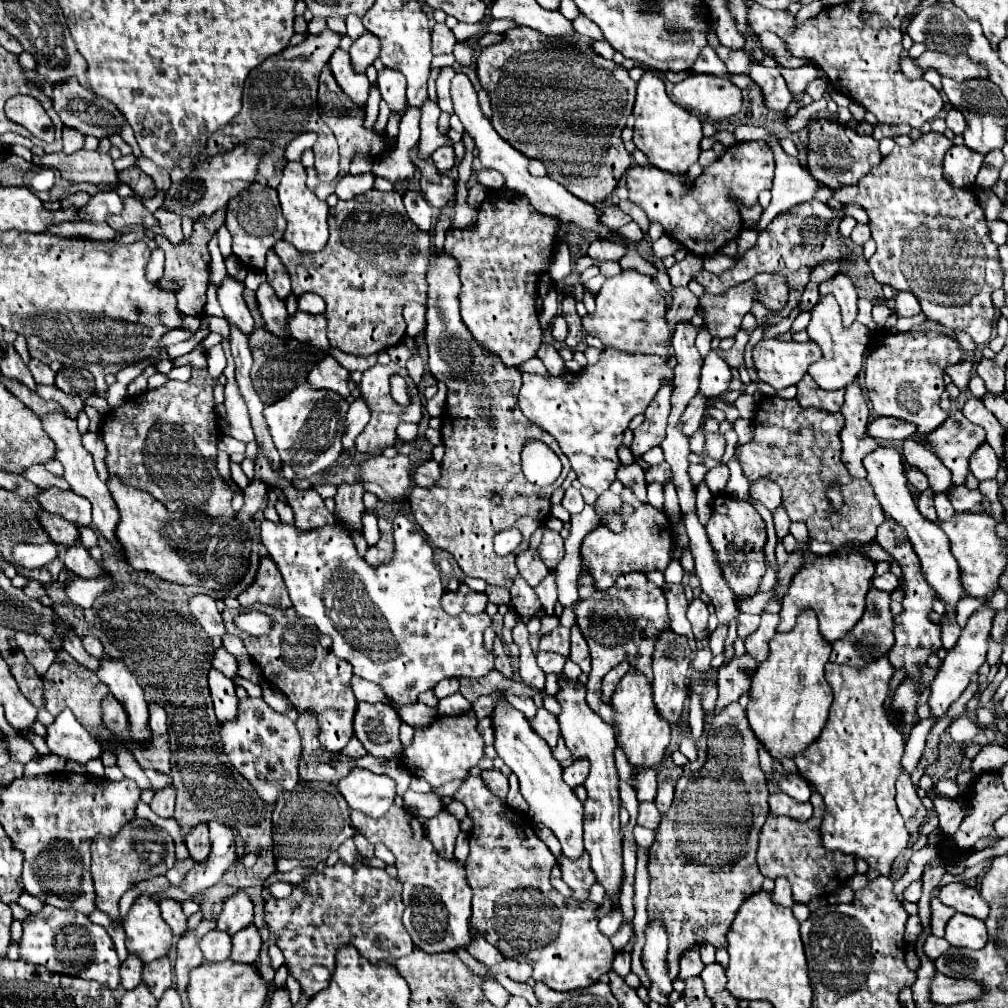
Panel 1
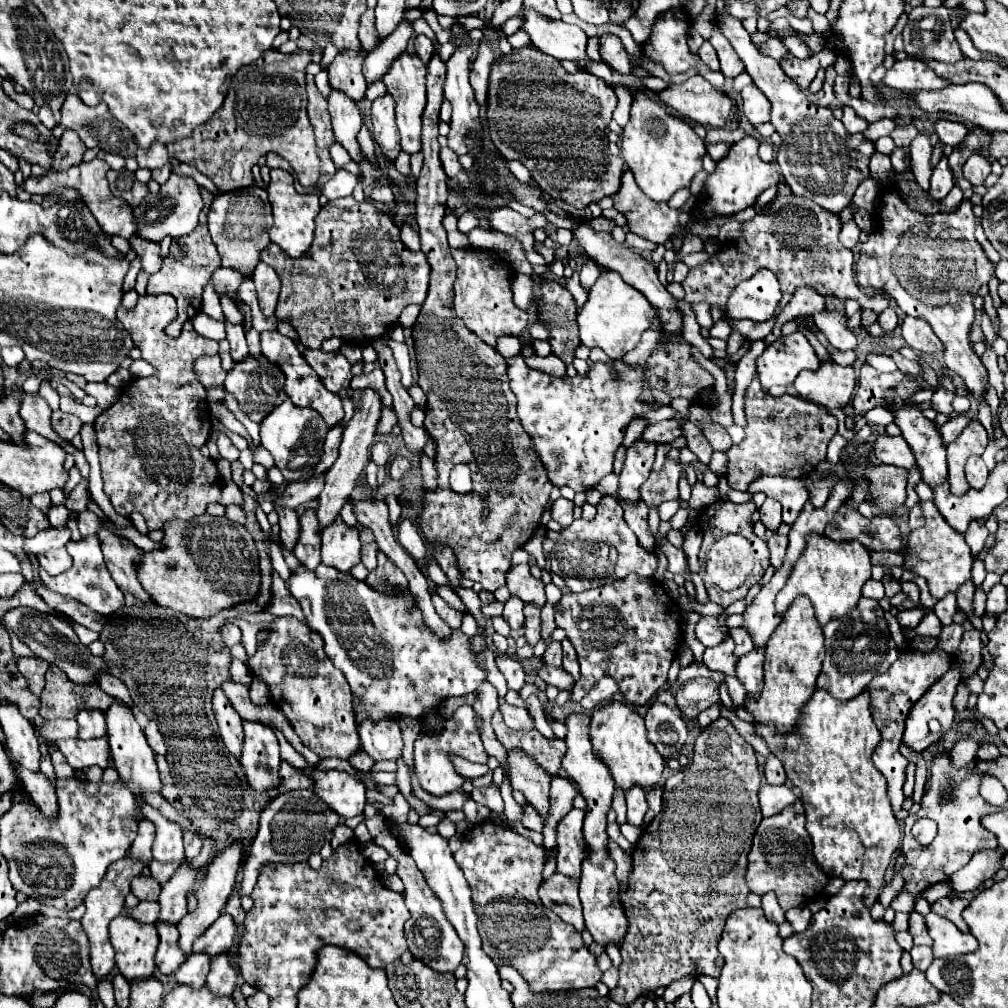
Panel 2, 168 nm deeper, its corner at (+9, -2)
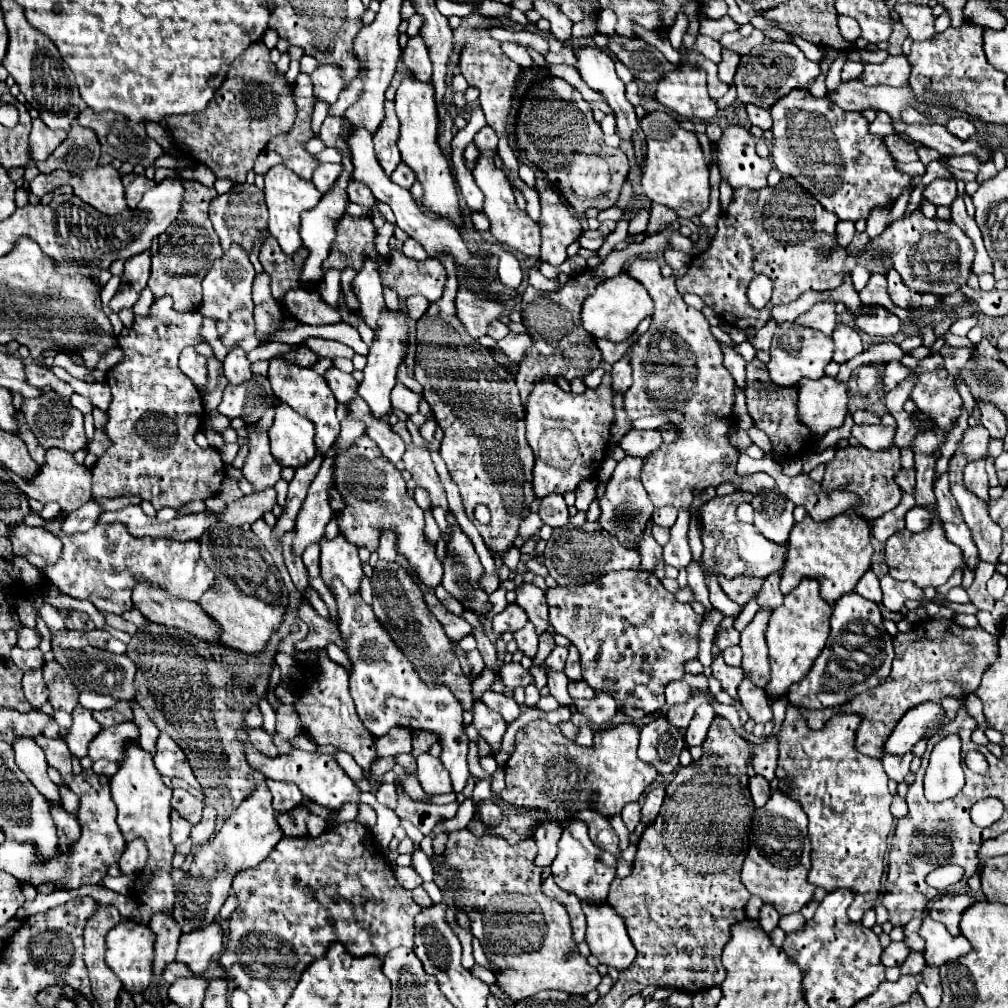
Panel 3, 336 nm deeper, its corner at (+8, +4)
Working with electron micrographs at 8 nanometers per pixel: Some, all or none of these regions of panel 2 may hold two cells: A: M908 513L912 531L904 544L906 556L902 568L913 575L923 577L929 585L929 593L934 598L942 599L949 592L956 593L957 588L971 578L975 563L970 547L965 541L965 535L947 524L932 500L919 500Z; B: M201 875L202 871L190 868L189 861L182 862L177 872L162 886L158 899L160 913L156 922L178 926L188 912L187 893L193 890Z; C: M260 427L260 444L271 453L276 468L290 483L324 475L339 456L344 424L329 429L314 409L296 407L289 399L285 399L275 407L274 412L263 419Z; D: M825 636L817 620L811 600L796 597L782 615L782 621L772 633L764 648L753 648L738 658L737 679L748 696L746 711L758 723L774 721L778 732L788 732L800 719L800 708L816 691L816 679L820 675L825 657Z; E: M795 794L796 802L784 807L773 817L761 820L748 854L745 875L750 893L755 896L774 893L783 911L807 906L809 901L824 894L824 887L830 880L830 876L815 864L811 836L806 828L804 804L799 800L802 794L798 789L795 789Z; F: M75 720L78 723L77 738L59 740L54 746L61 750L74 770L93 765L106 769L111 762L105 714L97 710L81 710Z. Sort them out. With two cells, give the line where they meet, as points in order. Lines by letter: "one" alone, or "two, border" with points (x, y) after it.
A: two, border (918, 503), (923, 523), (920, 527), (912, 530)
B: one
C: two, border (329, 429), (322, 442), (322, 454), (318, 458), (318, 462), (311, 469), (311, 476)
D: two, border (764, 648), (763, 688), (756, 700), (748, 698)
E: one
F: two, border (107, 736), (93, 737), (86, 740), (77, 738)

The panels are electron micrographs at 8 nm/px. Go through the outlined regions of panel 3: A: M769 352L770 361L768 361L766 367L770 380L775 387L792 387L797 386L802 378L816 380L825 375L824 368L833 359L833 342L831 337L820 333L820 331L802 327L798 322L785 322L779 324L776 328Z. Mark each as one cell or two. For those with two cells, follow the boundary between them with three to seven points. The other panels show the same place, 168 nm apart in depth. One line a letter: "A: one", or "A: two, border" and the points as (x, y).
A: one

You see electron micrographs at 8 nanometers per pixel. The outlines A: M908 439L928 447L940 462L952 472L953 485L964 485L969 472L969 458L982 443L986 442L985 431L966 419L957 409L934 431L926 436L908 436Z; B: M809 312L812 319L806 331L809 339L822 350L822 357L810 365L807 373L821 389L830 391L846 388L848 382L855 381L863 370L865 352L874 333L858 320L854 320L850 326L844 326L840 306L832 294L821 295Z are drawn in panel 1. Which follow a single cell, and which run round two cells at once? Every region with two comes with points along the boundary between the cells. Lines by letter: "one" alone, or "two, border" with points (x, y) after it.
A: one
B: one

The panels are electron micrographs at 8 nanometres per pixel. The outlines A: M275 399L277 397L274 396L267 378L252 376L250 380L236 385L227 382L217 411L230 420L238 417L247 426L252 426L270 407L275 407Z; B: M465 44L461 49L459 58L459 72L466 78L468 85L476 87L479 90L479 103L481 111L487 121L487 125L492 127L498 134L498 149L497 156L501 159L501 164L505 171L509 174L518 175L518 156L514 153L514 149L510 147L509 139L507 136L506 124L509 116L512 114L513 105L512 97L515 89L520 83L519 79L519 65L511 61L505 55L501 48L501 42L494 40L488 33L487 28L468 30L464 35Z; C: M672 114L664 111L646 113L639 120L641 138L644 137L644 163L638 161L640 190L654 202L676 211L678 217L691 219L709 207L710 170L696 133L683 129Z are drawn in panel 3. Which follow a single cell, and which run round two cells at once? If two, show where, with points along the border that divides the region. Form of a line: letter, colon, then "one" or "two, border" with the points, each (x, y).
A: one
B: one
C: one

